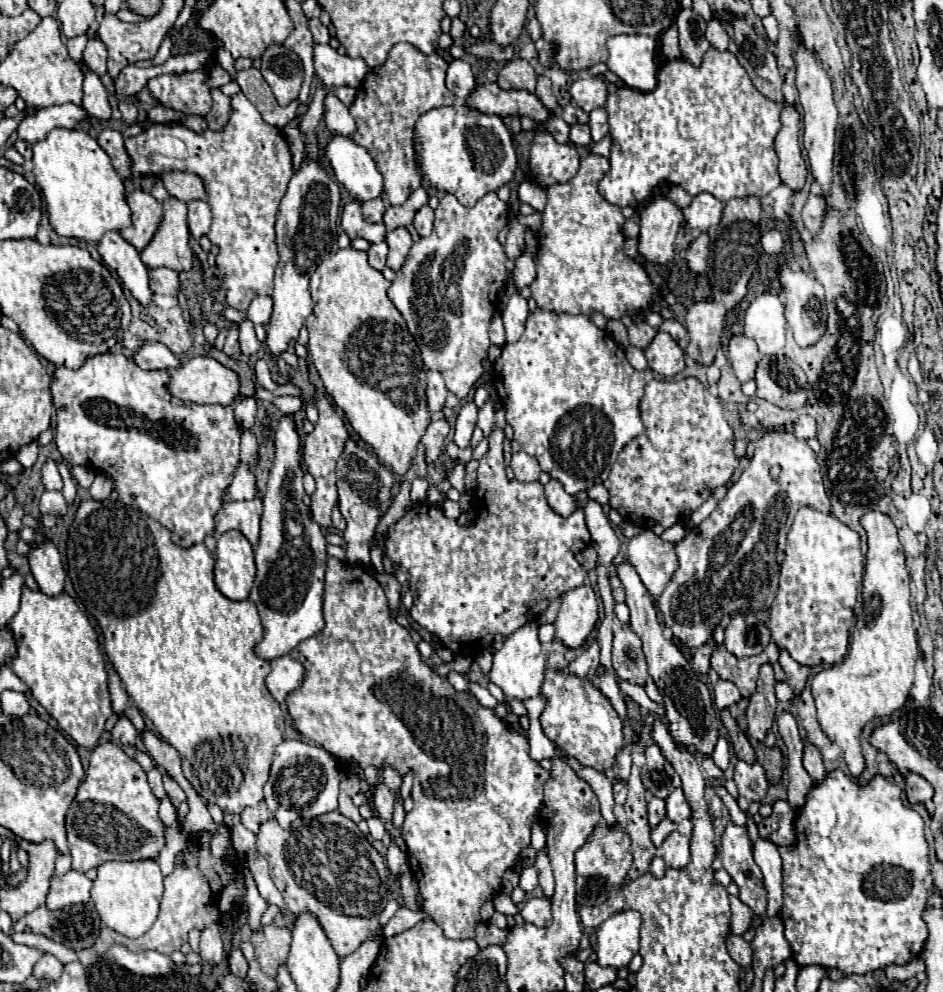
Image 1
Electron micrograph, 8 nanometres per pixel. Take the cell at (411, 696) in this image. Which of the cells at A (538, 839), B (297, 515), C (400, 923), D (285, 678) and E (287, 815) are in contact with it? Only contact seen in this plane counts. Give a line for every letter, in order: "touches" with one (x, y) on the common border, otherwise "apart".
A: touches (531, 831)
B: touches (322, 611)
C: touches (426, 913)
D: touches (303, 675)
E: touches (324, 749)

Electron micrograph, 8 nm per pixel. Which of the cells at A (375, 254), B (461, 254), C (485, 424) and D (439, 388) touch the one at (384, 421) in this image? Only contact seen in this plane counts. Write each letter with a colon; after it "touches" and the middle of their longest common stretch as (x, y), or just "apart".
A: touches (371, 265)
B: touches (406, 325)
C: apart
D: touches (425, 393)

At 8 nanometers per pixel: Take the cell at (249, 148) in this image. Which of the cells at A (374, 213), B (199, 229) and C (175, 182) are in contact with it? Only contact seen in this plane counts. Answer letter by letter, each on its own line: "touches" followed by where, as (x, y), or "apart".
A: apart
B: touches (211, 215)
C: touches (189, 172)

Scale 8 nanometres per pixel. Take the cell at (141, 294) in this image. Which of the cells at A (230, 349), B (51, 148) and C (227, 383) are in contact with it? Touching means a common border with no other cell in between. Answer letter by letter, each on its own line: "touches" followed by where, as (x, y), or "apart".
A: apart
B: touches (105, 233)
C: apart

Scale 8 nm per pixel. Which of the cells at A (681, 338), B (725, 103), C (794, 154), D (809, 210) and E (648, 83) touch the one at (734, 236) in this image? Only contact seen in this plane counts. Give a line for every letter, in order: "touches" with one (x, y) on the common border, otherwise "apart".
A: touches (687, 335)
B: touches (743, 197)
C: apart
D: apart
E: apart

